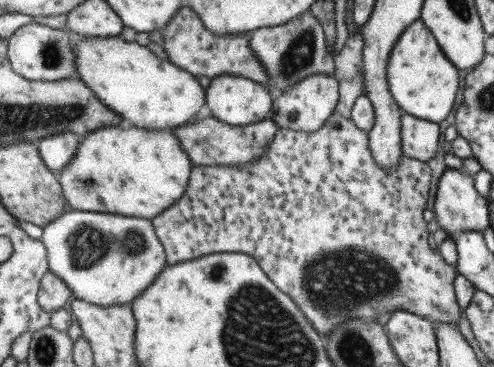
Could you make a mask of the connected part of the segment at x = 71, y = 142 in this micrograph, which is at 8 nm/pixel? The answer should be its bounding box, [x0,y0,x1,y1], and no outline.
[37,132,81,174]

